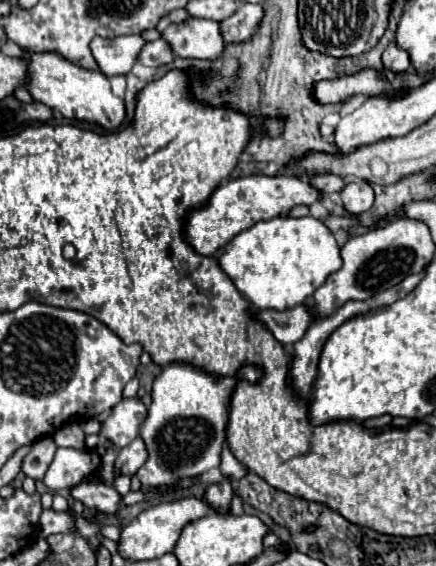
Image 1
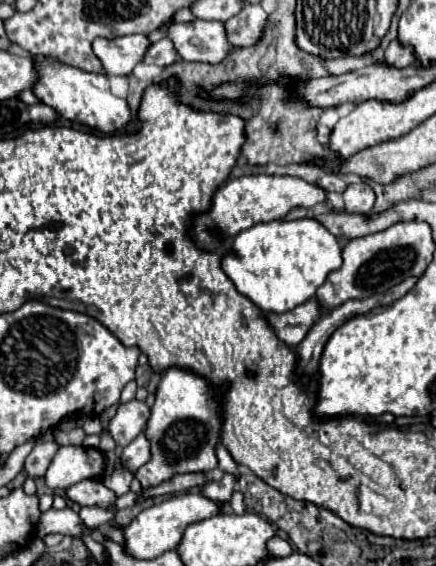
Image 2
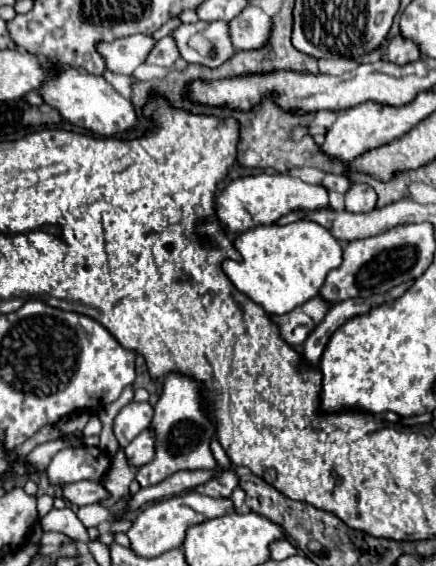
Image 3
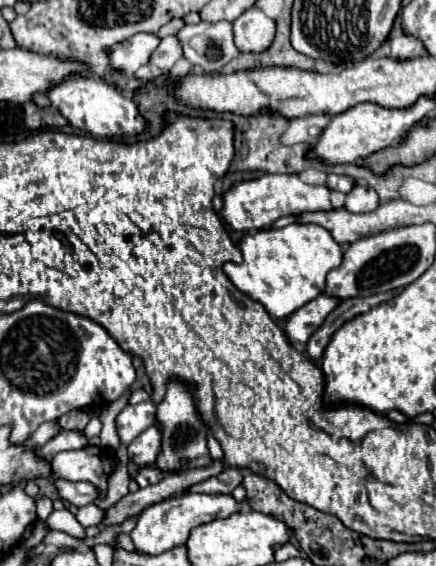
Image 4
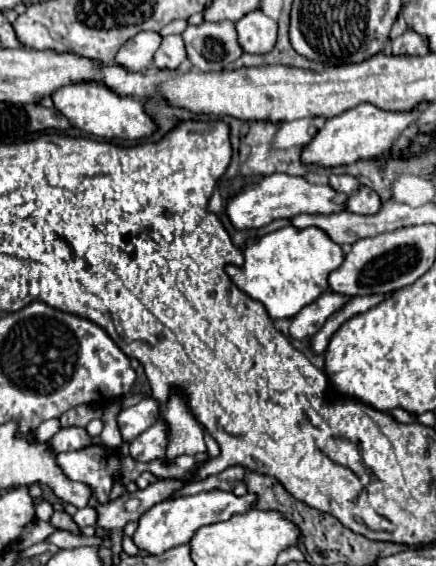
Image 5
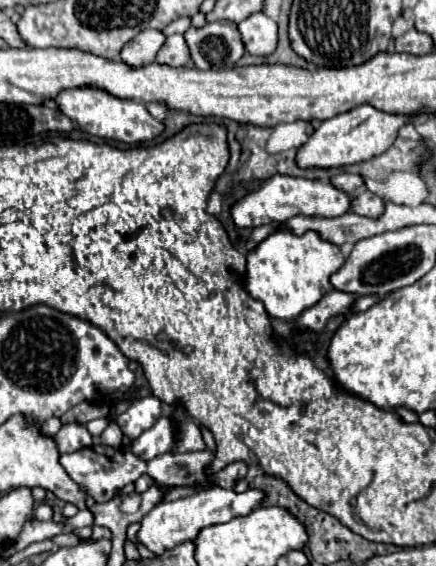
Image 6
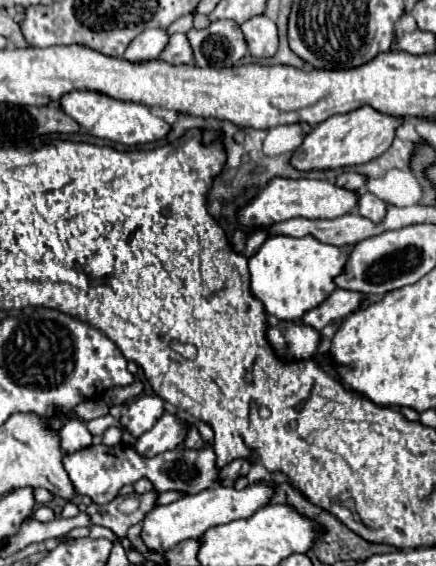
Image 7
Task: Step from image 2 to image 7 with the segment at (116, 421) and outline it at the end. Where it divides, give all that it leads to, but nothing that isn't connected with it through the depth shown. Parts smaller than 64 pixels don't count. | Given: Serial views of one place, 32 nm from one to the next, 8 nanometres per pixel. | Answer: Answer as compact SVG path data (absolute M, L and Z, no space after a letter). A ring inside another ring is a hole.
M140 396L128 404L128 410L120 416L120 422L132 436L138 438L144 432L148 432L162 414L164 400L160 396Z

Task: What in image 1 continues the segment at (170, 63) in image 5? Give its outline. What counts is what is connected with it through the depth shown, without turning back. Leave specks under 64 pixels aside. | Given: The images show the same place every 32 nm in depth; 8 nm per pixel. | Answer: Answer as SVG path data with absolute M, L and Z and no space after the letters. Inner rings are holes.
M160 38L156 42L148 42L148 46L144 46L142 54L140 54L140 62L146 66L164 66L170 64L176 58L172 46Z

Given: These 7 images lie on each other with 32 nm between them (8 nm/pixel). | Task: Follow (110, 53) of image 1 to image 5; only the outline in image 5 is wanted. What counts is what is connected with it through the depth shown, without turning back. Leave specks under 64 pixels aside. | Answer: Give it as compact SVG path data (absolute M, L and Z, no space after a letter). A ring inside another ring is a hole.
M140 32L120 48L120 54L116 54L114 62L128 66L128 70L142 70L152 64L154 52L160 48L160 44L162 36L158 32Z

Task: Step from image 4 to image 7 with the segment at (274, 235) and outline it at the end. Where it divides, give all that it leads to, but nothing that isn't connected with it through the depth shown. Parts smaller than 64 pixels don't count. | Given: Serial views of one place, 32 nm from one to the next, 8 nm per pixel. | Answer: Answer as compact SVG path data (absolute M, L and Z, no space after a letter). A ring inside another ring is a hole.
M272 236L262 244L258 254L248 260L250 290L264 304L270 316L300 322L306 312L318 308L336 290L334 278L344 274L346 262L348 258L338 246L322 244L312 236Z

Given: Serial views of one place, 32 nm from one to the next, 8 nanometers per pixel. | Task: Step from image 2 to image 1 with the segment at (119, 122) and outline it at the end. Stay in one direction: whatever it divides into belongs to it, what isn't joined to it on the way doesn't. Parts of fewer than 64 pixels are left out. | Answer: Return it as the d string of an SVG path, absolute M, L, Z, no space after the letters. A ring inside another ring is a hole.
M30 54L30 84L28 90L34 100L58 110L68 120L98 124L104 130L116 130L126 120L124 100L114 96L110 82L102 72L84 70L76 64L64 62L60 54Z

